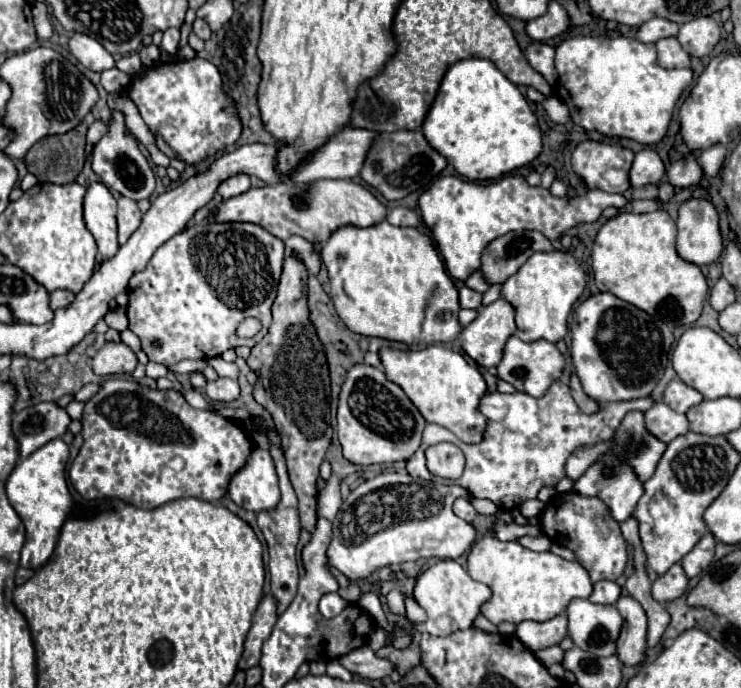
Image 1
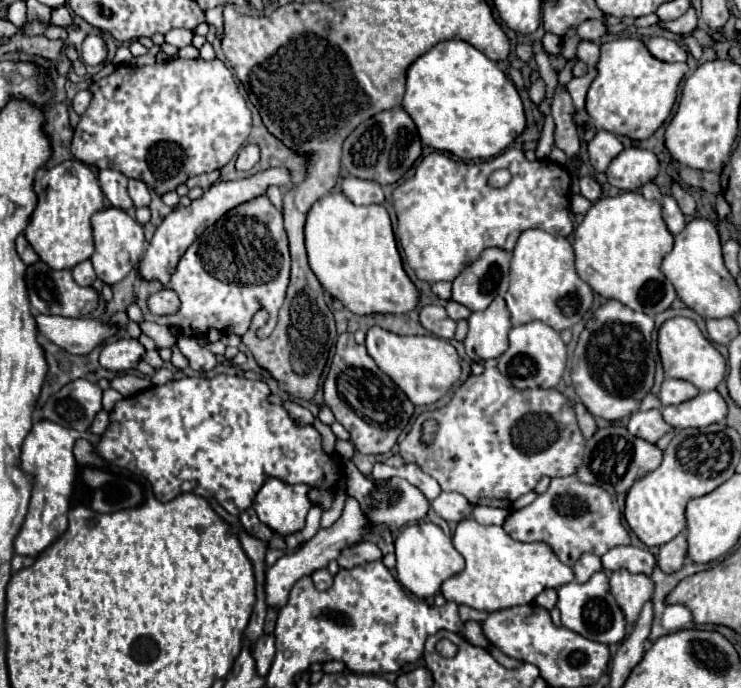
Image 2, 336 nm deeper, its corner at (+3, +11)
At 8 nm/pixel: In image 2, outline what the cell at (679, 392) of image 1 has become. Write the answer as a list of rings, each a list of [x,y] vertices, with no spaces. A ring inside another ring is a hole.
[[[666,378],[664,384],[662,384],[662,390],[660,390],[660,400],[664,406],[668,404],[680,404],[680,402],[686,402],[694,396],[698,396],[698,388],[692,386],[690,382],[686,380],[676,380],[676,378]]]

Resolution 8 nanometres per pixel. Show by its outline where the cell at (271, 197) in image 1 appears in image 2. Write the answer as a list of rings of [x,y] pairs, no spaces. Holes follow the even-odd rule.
[[[270,168],[270,170],[264,170],[264,172],[258,172],[256,176],[250,176],[250,178],[244,178],[244,180],[232,180],[232,182],[218,182],[214,186],[210,186],[202,198],[194,200],[190,206],[178,206],[174,208],[174,212],[170,212],[162,224],[156,228],[142,260],[140,260],[140,266],[138,266],[138,276],[142,280],[158,280],[162,284],[166,284],[170,280],[170,276],[176,272],[176,266],[182,258],[182,254],[188,250],[188,246],[206,230],[210,228],[224,212],[236,208],[236,204],[242,204],[244,200],[252,200],[260,194],[266,192],[266,188],[270,184],[276,184],[280,188],[288,188],[290,184],[290,176],[284,168]]]

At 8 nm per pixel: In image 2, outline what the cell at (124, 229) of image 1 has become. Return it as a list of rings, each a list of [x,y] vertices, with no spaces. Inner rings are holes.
[[[100,170],[98,180],[100,180],[100,188],[102,188],[104,196],[108,198],[108,202],[114,208],[120,208],[120,210],[132,208],[132,200],[126,190],[128,178],[124,174],[120,174],[116,170]]]

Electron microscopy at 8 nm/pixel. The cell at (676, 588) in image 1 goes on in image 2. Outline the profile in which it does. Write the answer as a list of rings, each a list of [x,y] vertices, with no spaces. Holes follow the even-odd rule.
[[[614,546],[610,548],[602,558],[602,568],[604,570],[618,570],[626,568],[630,572],[642,572],[642,574],[652,574],[652,568],[656,564],[656,558],[636,546]]]

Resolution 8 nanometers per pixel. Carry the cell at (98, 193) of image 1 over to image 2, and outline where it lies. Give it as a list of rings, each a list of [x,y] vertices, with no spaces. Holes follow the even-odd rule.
[[[104,208],[100,212],[96,212],[92,216],[92,228],[94,228],[94,244],[96,244],[96,252],[90,258],[96,270],[96,276],[112,286],[116,282],[120,282],[142,258],[144,250],[146,250],[146,238],[144,238],[144,230],[142,226],[132,220],[124,210],[120,208]]]

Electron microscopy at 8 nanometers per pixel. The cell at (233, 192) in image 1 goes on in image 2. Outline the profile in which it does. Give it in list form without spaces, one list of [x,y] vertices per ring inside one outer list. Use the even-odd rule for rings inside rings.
[[[246,144],[236,160],[238,170],[250,170],[260,160],[260,148],[256,144]]]

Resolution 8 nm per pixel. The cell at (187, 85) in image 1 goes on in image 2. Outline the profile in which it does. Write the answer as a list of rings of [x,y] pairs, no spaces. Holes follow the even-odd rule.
[[[176,58],[176,60],[170,60],[166,64],[152,64],[152,66],[132,66],[132,64],[124,64],[124,66],[118,66],[110,76],[106,78],[100,78],[98,82],[92,82],[90,84],[90,94],[92,94],[92,100],[90,100],[90,106],[88,110],[80,116],[80,122],[74,130],[74,138],[72,138],[72,154],[76,160],[82,160],[84,164],[90,164],[90,166],[96,166],[96,168],[112,168],[112,170],[118,170],[122,172],[126,178],[134,178],[134,180],[142,180],[150,190],[154,190],[158,196],[170,192],[170,190],[176,190],[176,186],[184,184],[188,178],[192,176],[198,176],[198,174],[204,174],[204,172],[212,172],[212,170],[218,170],[222,166],[226,166],[230,162],[230,158],[240,150],[240,146],[246,142],[248,134],[250,134],[250,128],[252,128],[252,114],[244,102],[244,98],[240,96],[238,92],[238,86],[230,74],[230,70],[216,58],[212,62],[206,62],[206,60],[184,60],[184,58]]]

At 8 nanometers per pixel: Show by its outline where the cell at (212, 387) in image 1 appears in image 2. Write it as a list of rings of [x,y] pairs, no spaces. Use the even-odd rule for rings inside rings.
[[[182,336],[178,340],[178,348],[188,358],[190,368],[196,372],[210,372],[218,364],[216,356],[208,348],[200,346],[194,336]]]

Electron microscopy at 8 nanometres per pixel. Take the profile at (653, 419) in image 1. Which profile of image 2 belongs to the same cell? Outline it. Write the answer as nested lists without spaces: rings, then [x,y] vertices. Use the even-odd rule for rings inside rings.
[[[646,410],[646,412],[634,412],[630,416],[630,422],[628,422],[628,432],[636,438],[642,438],[646,442],[652,442],[656,444],[666,432],[672,430],[670,424],[664,422],[664,418],[660,416],[660,410]]]

